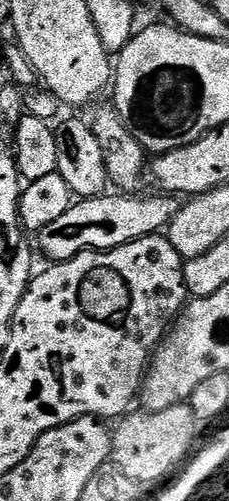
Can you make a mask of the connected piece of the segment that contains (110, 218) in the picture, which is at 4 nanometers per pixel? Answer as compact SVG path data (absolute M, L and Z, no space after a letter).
M137 193L113 194L74 202L63 217L58 217L38 232L38 250L41 249L53 263L62 263L84 251L110 251L136 239L164 232L179 208L178 200L169 193L157 193L154 199L140 199L142 196Z

